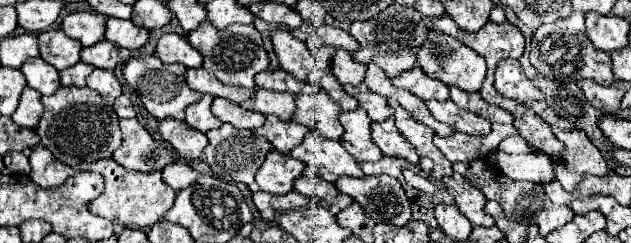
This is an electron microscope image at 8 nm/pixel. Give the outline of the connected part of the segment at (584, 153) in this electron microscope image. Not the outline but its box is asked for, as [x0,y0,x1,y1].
[553,127,609,191]

